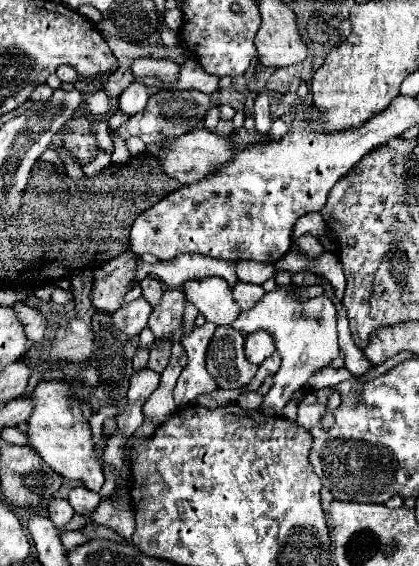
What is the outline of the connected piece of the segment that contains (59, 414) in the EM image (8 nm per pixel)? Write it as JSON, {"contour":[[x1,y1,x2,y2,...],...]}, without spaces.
{"contour":[[41,380,33,394,33,412,27,420,27,440,29,448,33,448,47,466,51,466,57,474,69,480,81,480,89,490,99,492,105,476,103,468,95,456,95,446,91,440,91,426,83,418,83,400,71,396,69,384,65,380]]}

